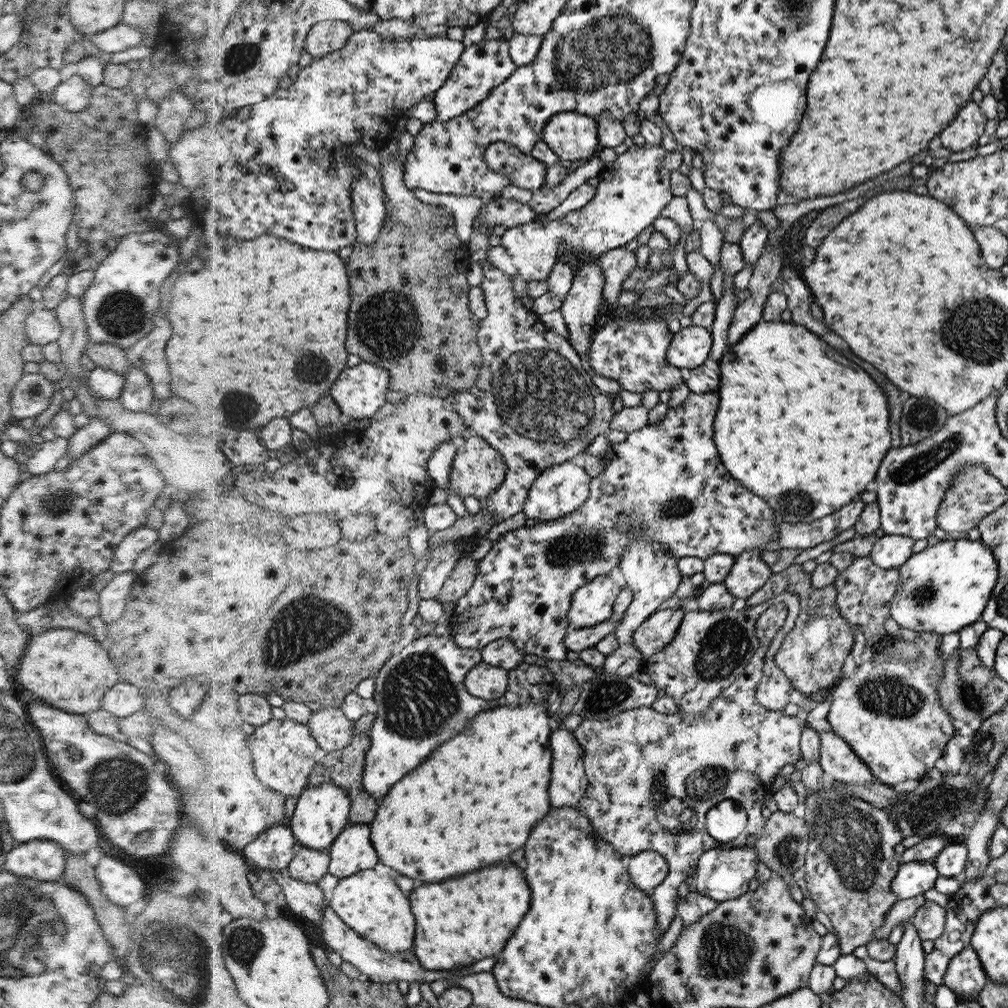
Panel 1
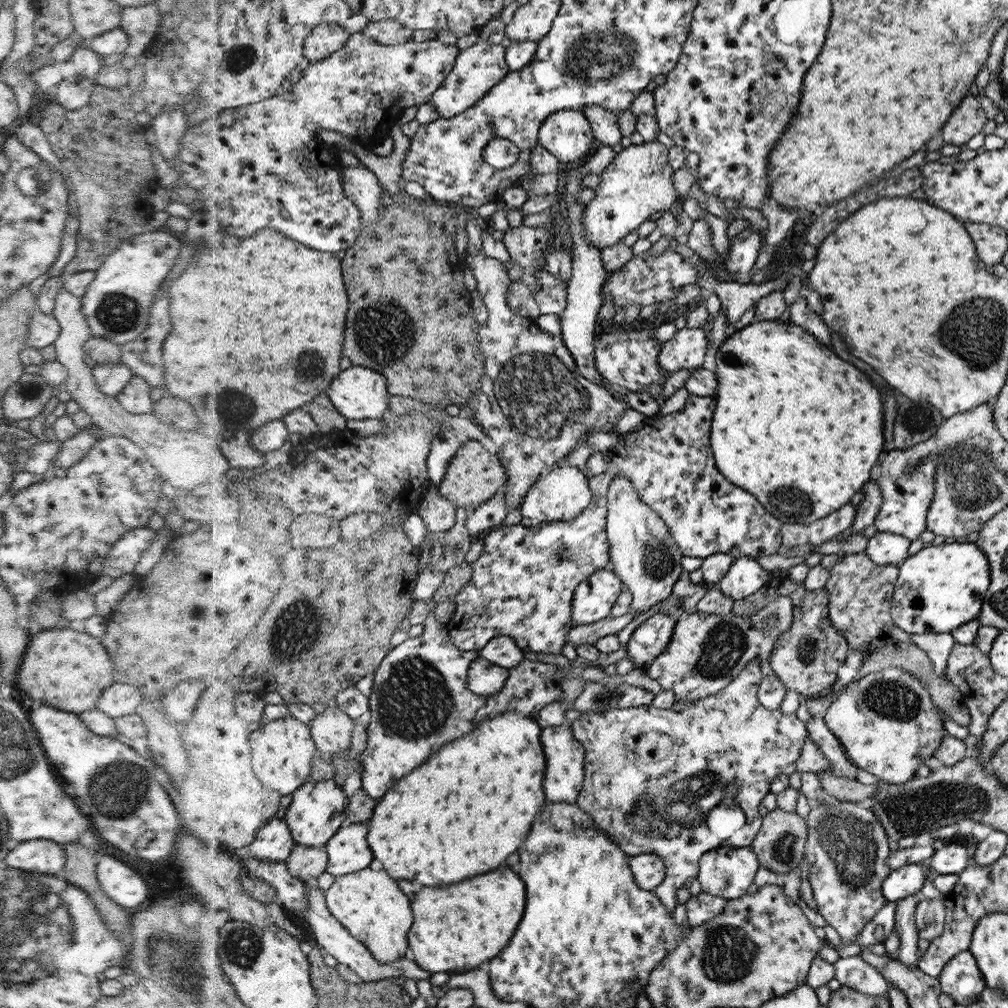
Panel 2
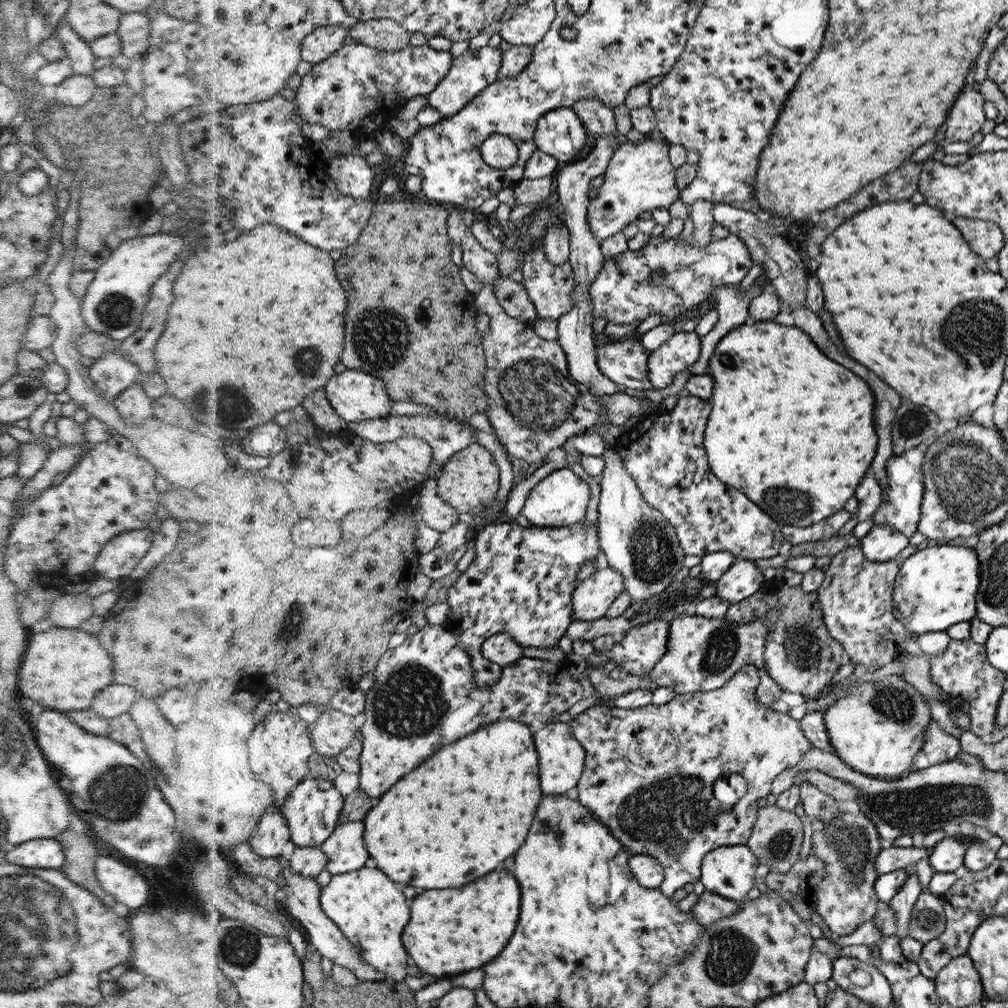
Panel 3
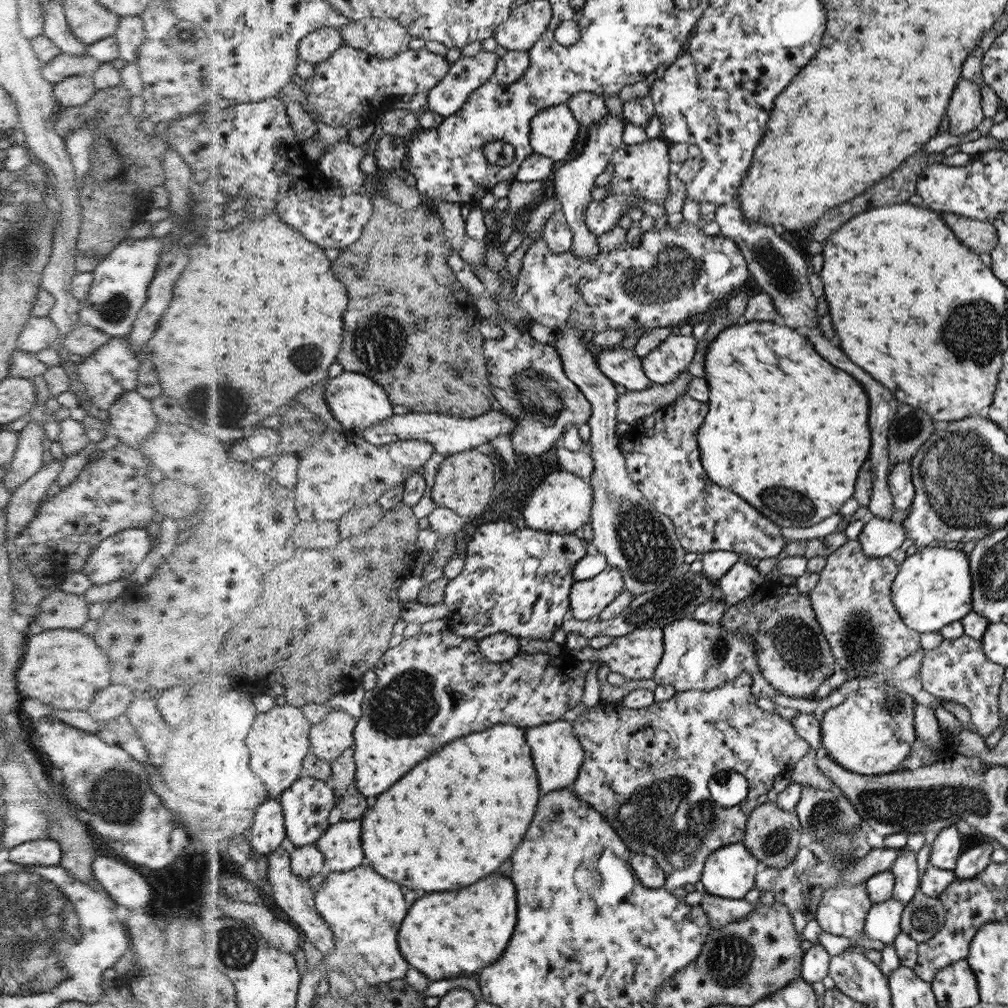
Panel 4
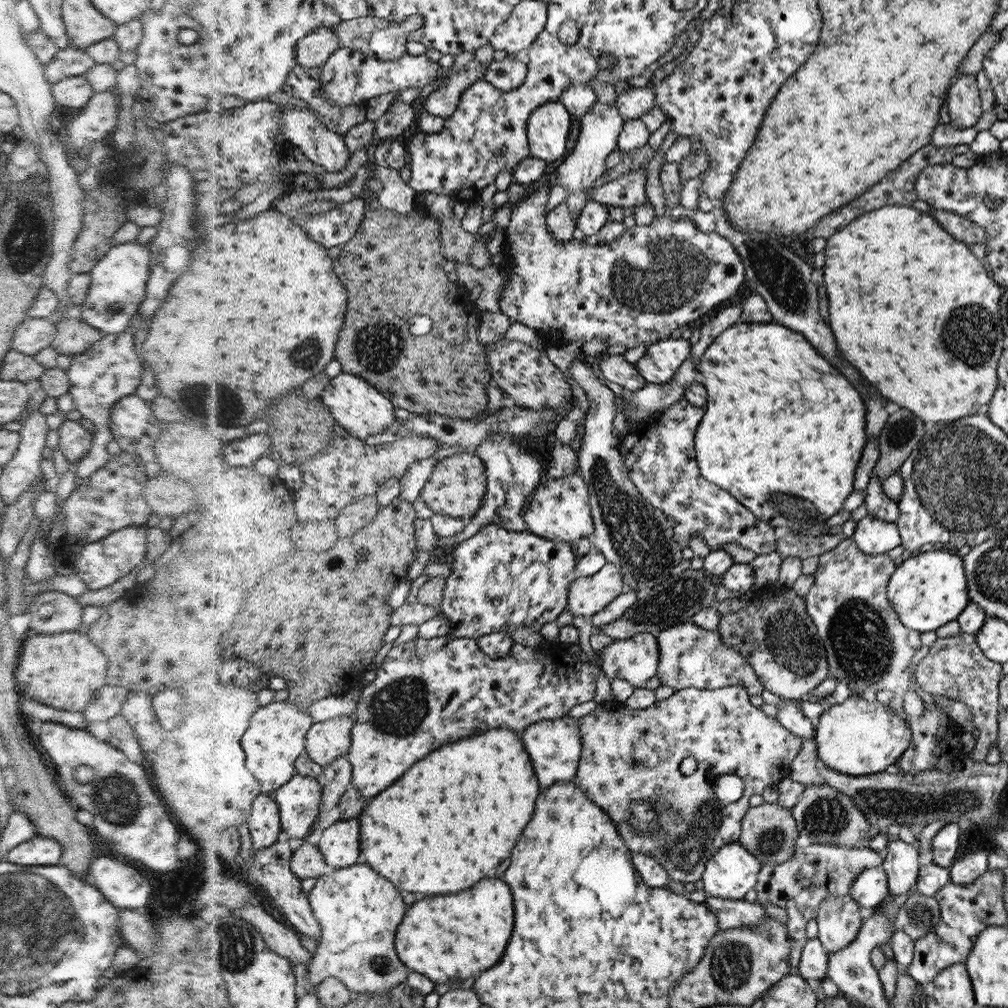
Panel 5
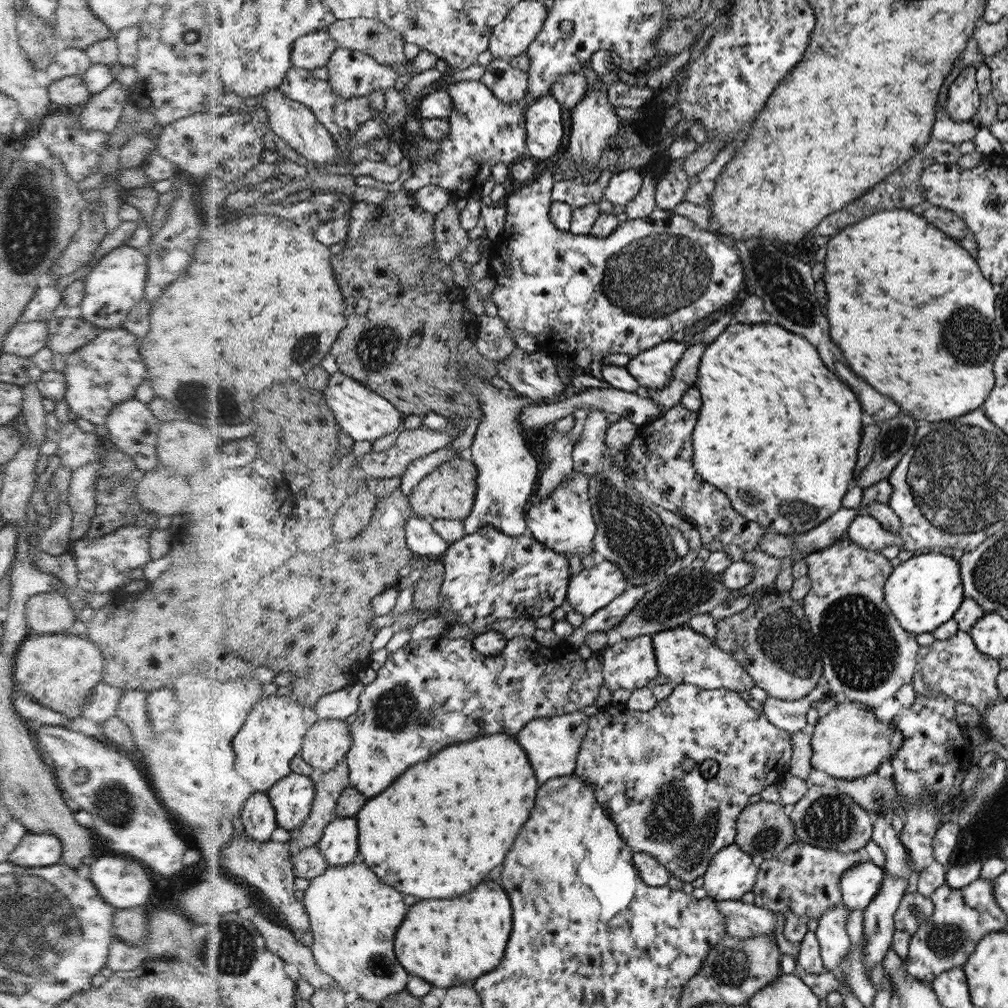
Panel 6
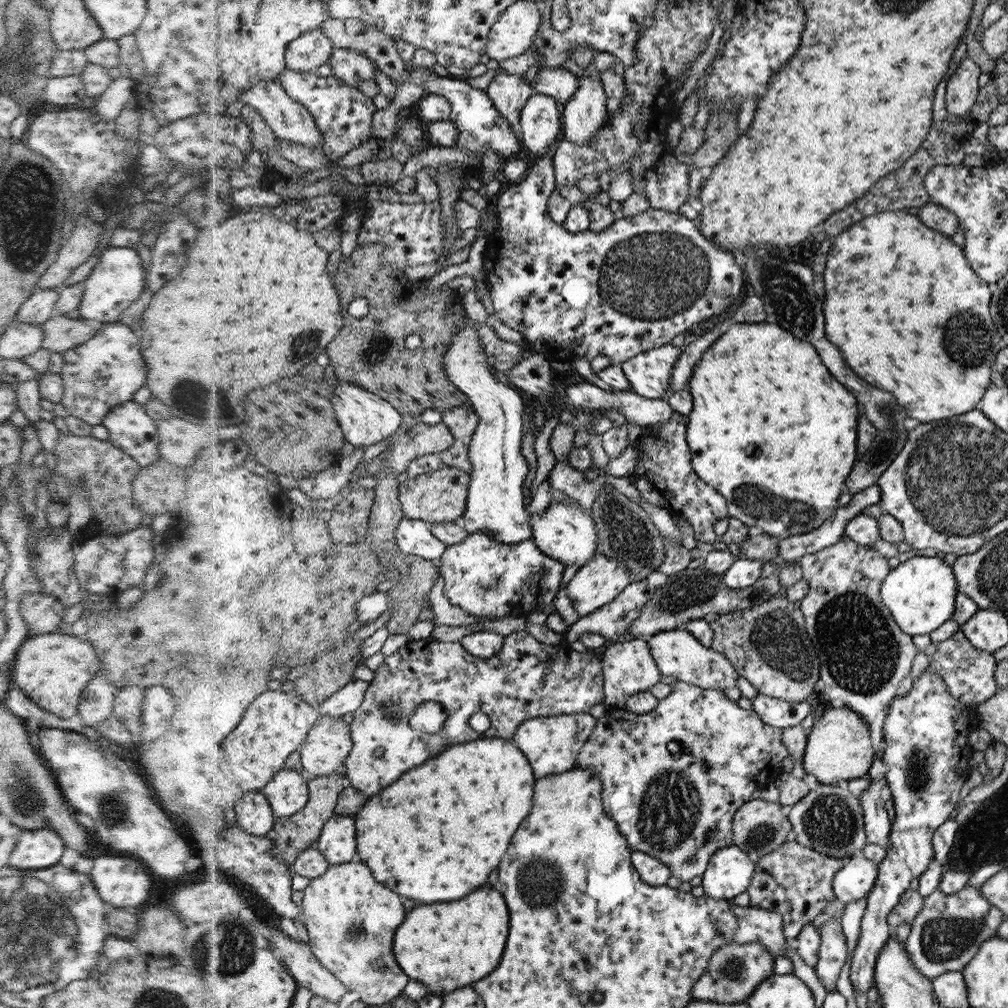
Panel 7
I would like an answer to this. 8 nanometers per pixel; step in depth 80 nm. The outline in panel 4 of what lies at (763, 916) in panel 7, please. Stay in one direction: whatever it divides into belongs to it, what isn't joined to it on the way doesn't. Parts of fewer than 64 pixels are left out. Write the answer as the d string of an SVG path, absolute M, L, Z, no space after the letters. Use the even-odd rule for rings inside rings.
M707 893L704 894L699 905L708 916L711 929L722 929L722 926L742 920L750 915L752 909L752 905L744 899L721 898Z

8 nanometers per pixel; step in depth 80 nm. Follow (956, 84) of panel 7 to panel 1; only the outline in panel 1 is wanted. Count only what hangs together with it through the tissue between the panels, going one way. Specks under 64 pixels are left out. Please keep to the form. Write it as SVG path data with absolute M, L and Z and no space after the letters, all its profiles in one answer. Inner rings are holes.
M970 100L959 110L955 120L940 134L937 145L960 152L975 146L978 137L985 132L986 116L980 106Z

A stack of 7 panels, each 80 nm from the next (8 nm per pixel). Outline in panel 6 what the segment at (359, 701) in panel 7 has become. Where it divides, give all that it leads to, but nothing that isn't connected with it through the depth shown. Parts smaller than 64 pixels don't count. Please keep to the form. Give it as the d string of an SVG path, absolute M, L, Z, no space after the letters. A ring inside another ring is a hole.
M348 684L340 689L319 699L315 706L315 711L321 719L346 719L354 716L360 710L361 696L365 693L367 684Z

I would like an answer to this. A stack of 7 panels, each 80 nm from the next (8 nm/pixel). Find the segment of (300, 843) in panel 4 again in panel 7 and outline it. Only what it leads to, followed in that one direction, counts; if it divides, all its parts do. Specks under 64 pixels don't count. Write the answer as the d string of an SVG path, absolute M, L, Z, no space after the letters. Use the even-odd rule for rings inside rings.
M286 768L262 791L270 799L277 819L293 817L309 805L310 778L305 772Z

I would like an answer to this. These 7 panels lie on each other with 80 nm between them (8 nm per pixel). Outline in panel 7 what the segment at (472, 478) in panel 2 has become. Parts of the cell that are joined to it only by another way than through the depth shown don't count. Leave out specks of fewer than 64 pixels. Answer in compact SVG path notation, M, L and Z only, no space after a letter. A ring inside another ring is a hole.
M444 466L442 470L426 473L415 479L404 479L399 490L402 509L407 518L414 520L430 523L460 521L467 512L470 480L470 472L464 472L453 466Z

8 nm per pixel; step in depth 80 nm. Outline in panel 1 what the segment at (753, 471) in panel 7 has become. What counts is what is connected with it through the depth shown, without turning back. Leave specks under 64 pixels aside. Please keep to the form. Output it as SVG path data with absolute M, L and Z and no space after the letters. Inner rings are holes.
M780 319L774 321L760 321L749 330L736 346L727 348L720 359L718 374L720 378L720 408L714 419L714 444L718 449L720 460L724 468L742 486L758 494L775 511L775 515L790 523L809 523L843 509L845 505L858 498L866 488L868 482L875 480L882 460L887 452L894 448L892 432L888 432L888 402L882 392L882 388L860 368L860 366L844 366L828 356L830 348L824 340L814 336L810 330L806 330L800 323L788 324L788 321Z

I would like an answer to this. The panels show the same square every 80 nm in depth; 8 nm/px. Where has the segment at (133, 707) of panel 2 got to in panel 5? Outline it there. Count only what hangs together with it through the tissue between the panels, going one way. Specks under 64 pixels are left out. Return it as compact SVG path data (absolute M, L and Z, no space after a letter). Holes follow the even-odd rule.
M106 684L96 691L94 706L86 706L85 720L107 722L121 712L121 706L131 691L120 685Z

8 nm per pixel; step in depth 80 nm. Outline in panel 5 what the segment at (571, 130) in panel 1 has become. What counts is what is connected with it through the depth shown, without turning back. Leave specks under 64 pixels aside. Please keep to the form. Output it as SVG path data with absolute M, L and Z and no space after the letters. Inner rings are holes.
M548 101L540 105L527 121L530 156L548 162L565 158L570 151L567 144L573 125L571 114L563 103Z

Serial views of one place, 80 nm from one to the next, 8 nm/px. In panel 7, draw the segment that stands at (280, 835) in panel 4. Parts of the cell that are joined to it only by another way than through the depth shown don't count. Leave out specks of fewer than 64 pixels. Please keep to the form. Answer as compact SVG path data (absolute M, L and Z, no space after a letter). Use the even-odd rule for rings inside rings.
M256 790L241 798L232 817L246 832L263 837L268 836L277 821L270 799L264 792Z

